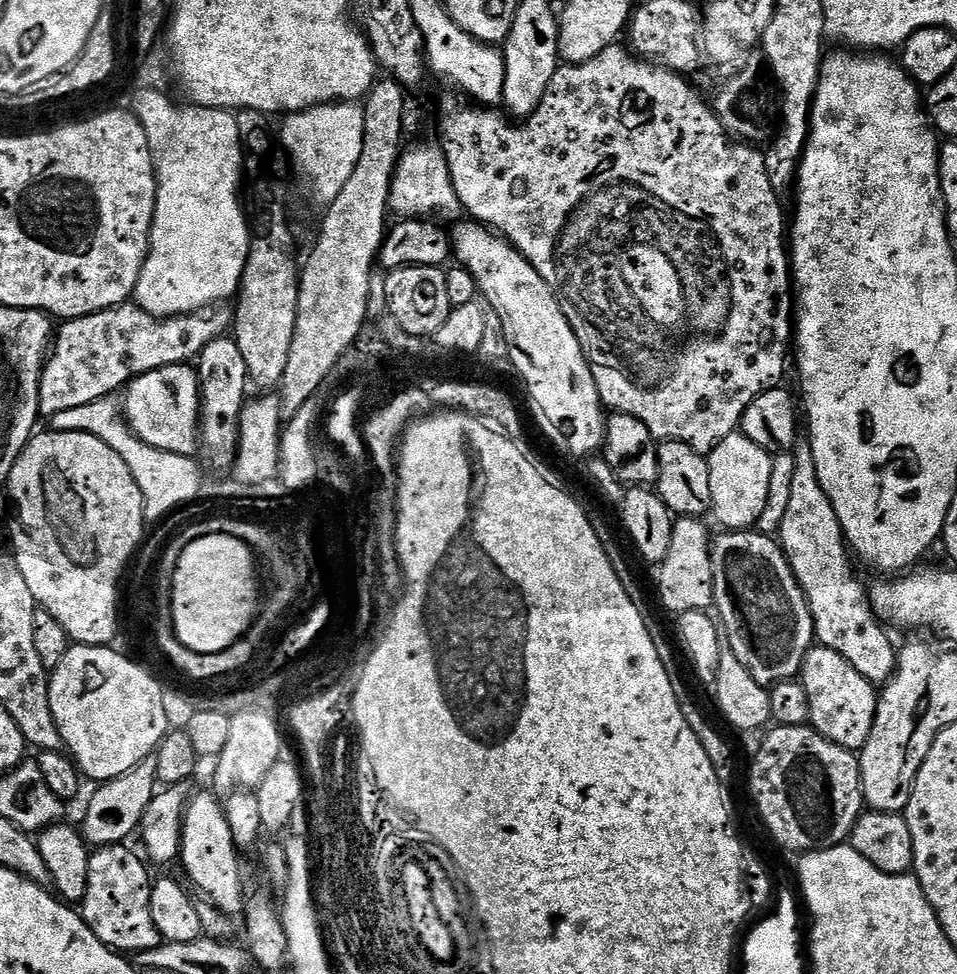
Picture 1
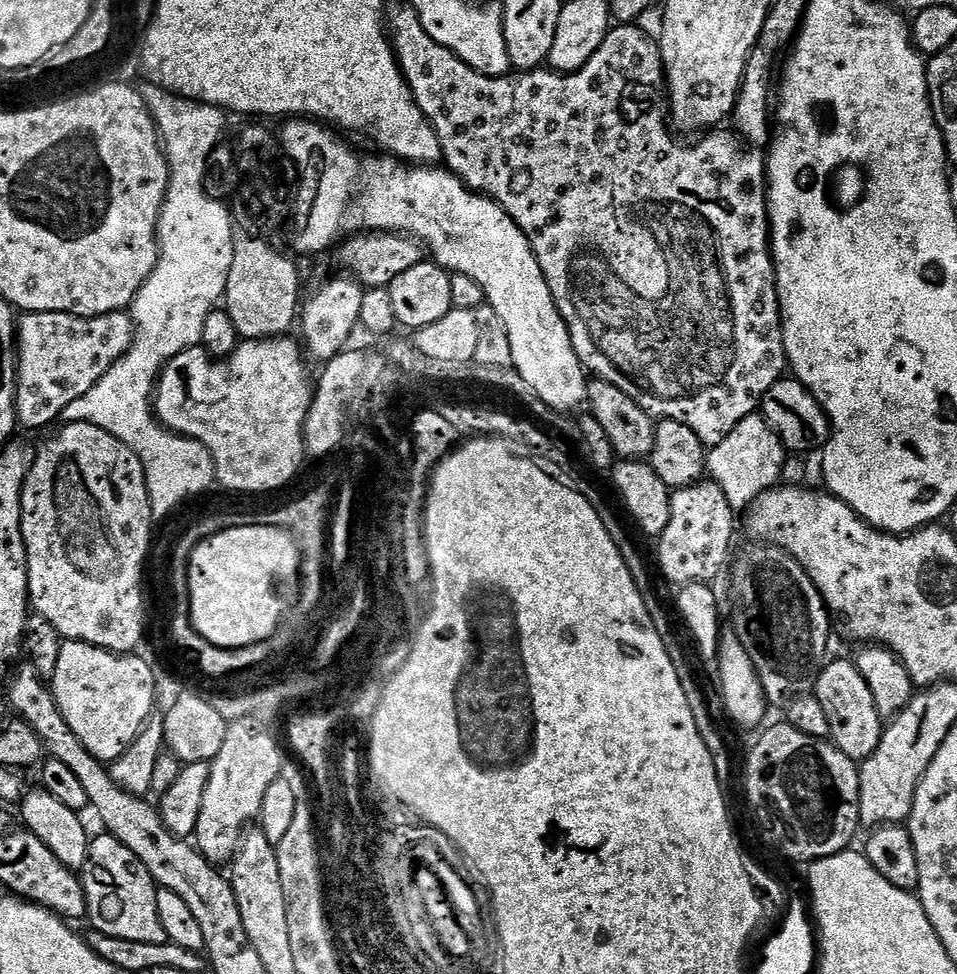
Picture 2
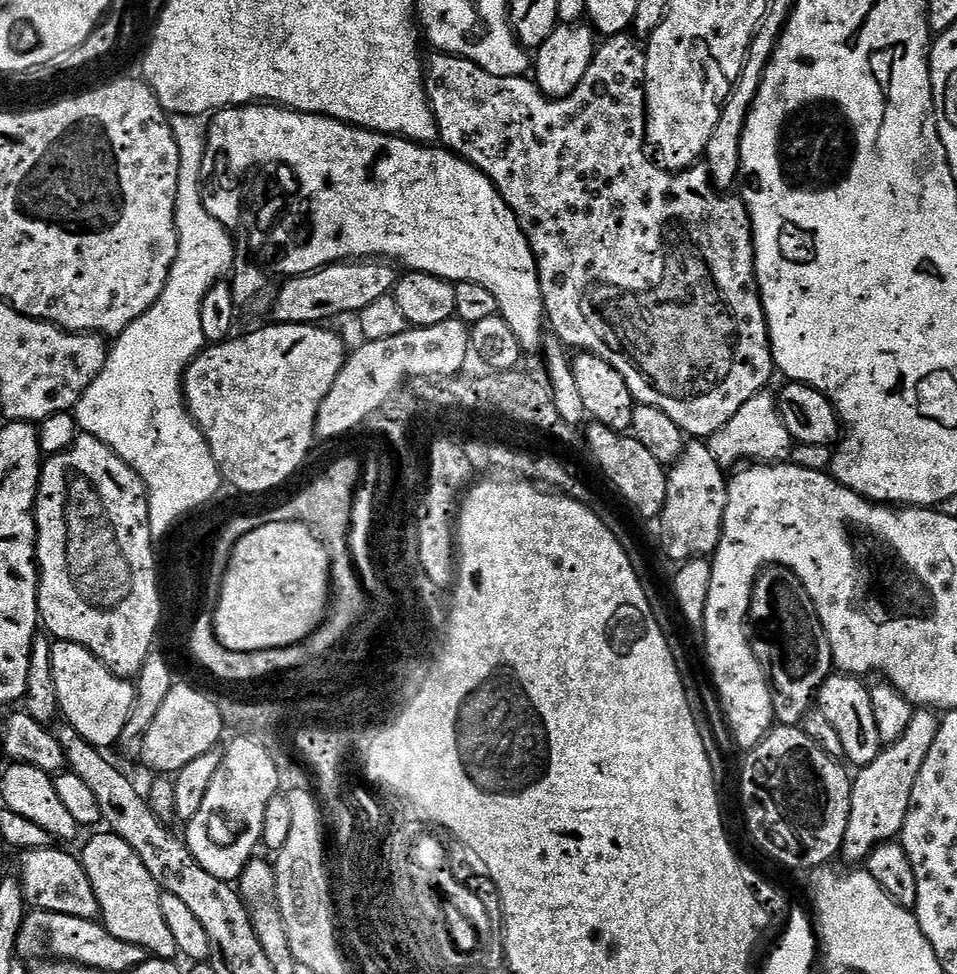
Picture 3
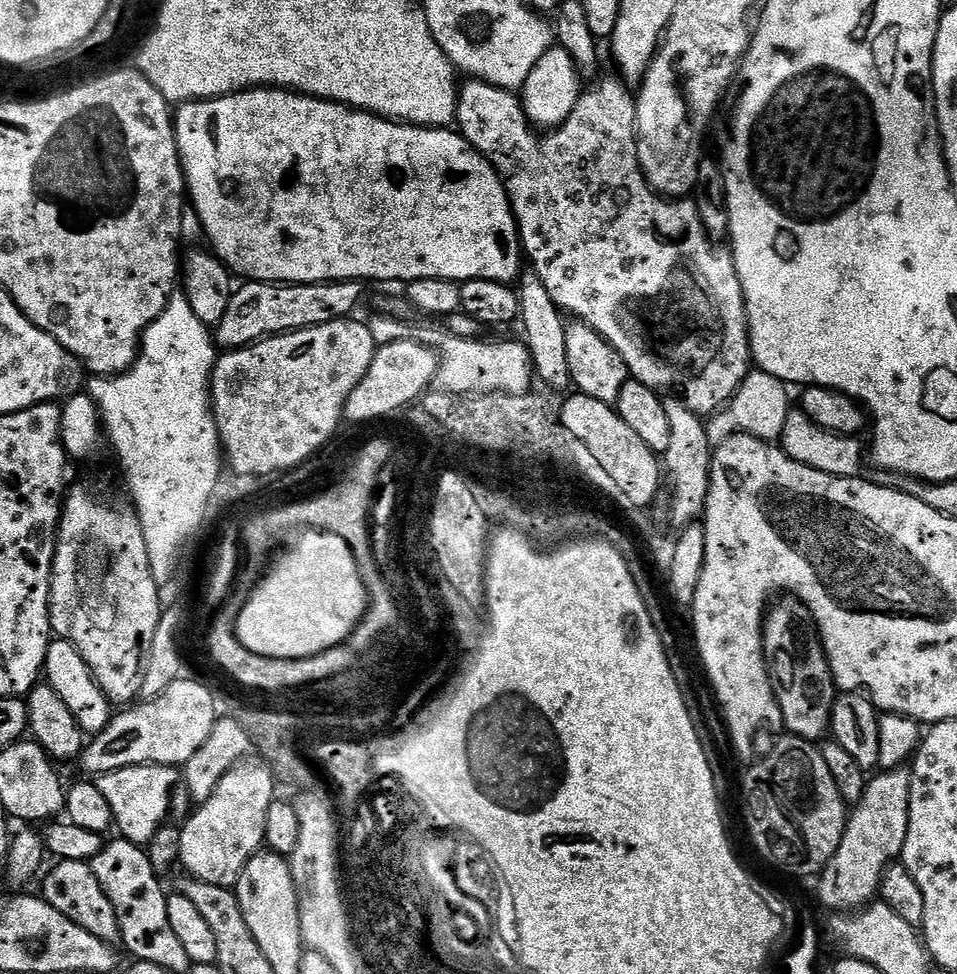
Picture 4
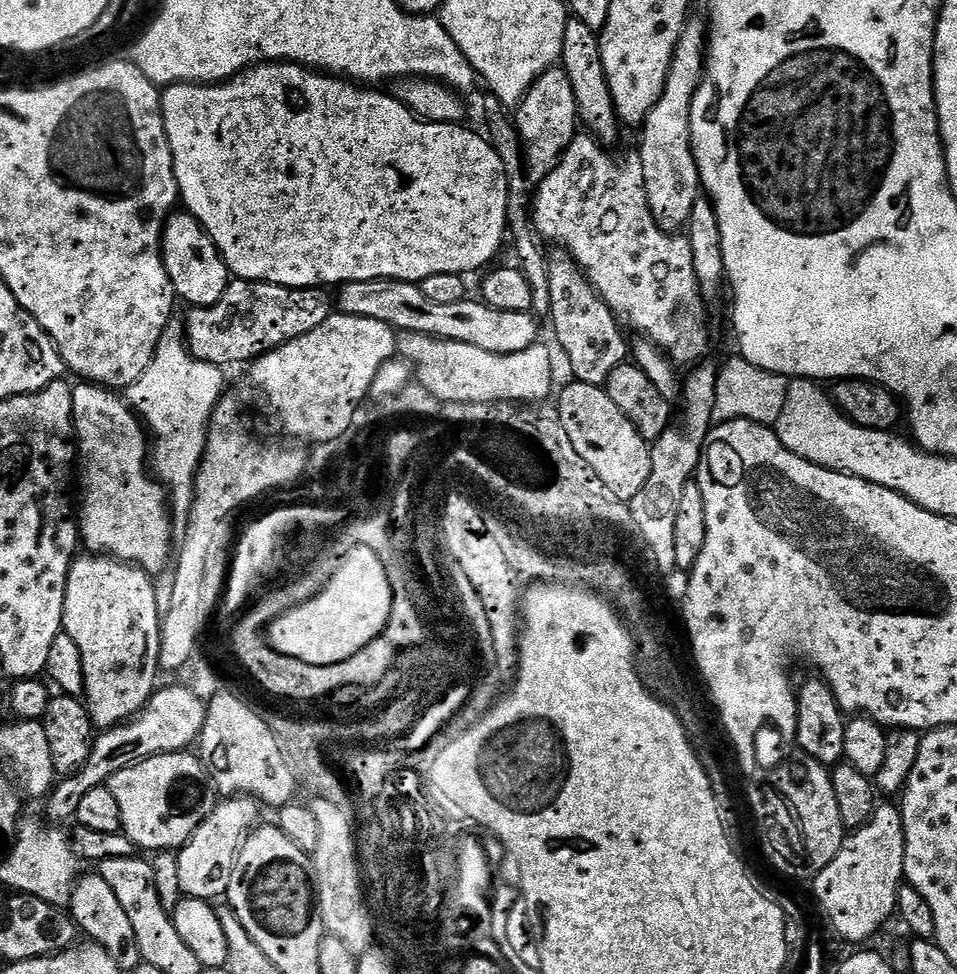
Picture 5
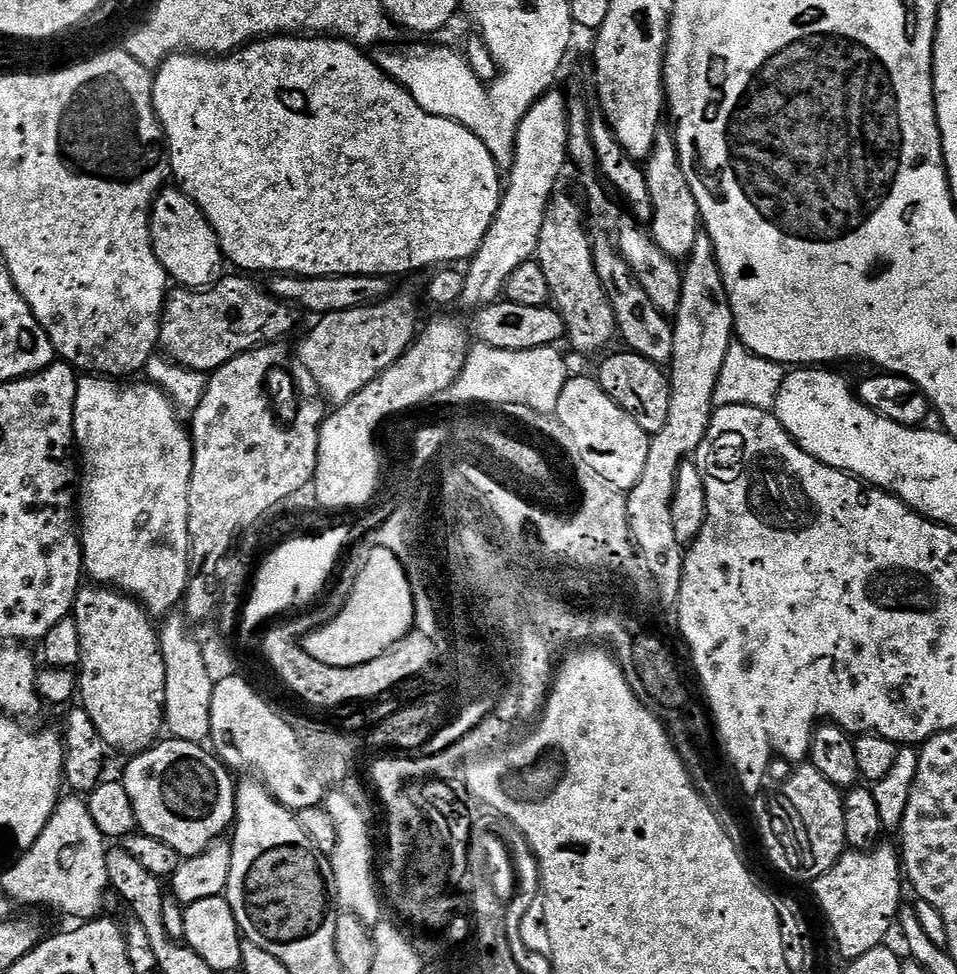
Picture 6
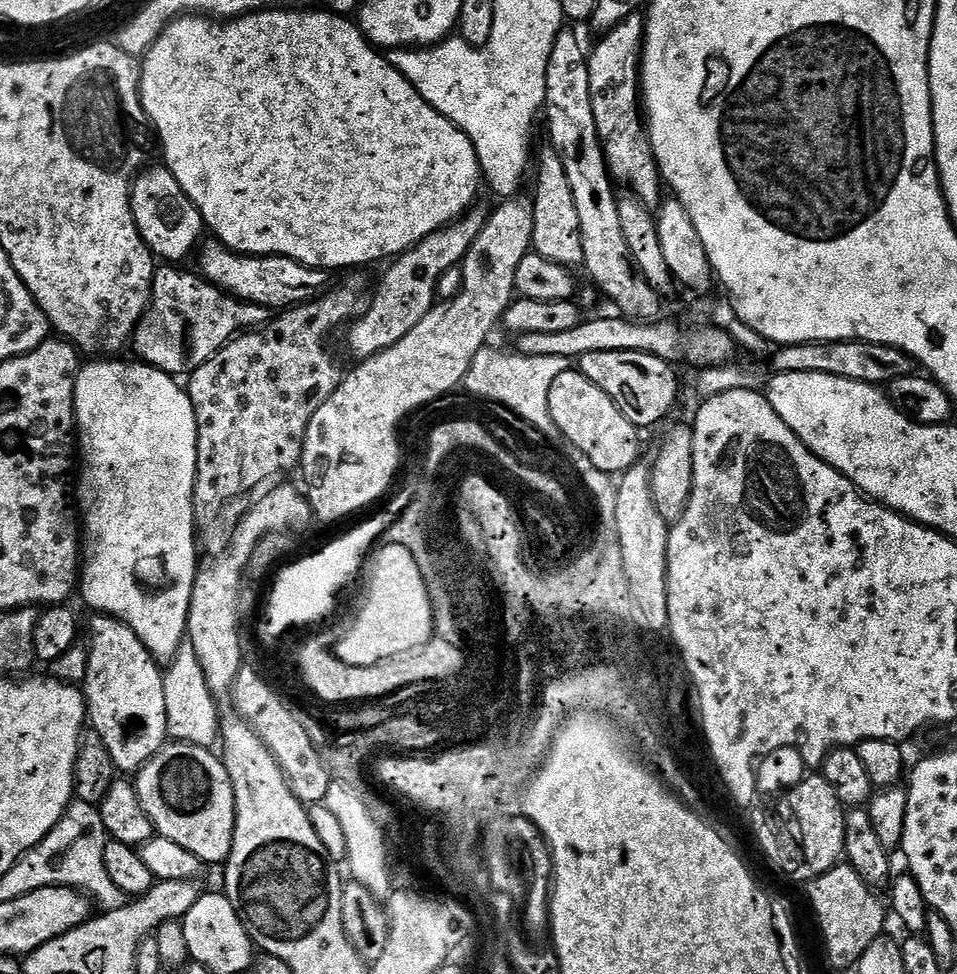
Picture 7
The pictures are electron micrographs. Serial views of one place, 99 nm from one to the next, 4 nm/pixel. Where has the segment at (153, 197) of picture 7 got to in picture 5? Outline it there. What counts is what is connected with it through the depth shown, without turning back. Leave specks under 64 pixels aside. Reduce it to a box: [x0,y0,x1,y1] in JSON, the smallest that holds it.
[160,210,230,308]

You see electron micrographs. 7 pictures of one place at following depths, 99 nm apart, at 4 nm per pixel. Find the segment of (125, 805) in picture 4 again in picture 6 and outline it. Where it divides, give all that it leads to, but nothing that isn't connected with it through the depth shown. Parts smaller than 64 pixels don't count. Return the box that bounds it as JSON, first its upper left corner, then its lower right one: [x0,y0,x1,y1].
[122,739,237,858]

